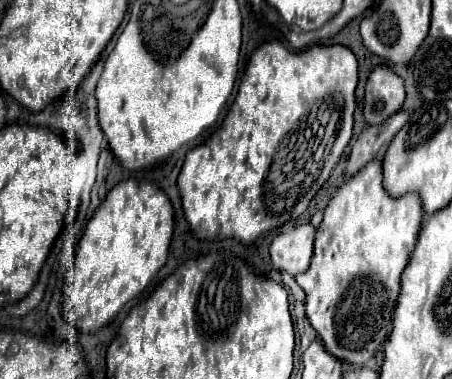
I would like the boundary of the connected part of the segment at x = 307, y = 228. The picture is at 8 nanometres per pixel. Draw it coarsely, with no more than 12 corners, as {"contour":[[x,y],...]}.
{"contour":[[306,223],[276,235],[272,265],[304,273],[316,229]]}

